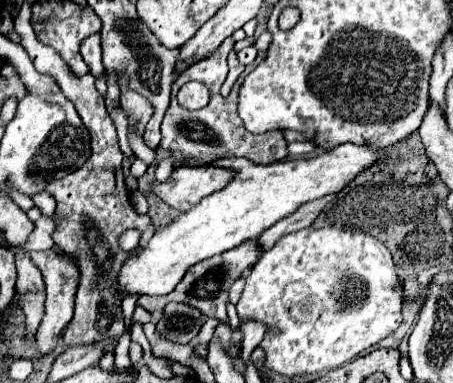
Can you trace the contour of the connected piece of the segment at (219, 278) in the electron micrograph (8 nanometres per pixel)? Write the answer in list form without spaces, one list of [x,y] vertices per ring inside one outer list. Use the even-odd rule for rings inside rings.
[[[258,239],[244,241],[236,249],[230,249],[228,253],[222,253],[222,255],[216,255],[216,257],[212,257],[208,261],[200,261],[200,263],[192,265],[192,269],[188,269],[188,273],[184,275],[184,281],[180,281],[180,285],[176,285],[176,289],[172,293],[164,295],[164,297],[140,297],[138,305],[142,305],[146,311],[154,313],[154,311],[162,311],[172,301],[188,303],[188,305],[200,309],[204,315],[218,317],[222,323],[228,323],[228,317],[226,317],[228,289],[248,267],[256,265],[260,255],[262,255],[262,249],[258,245]]]

